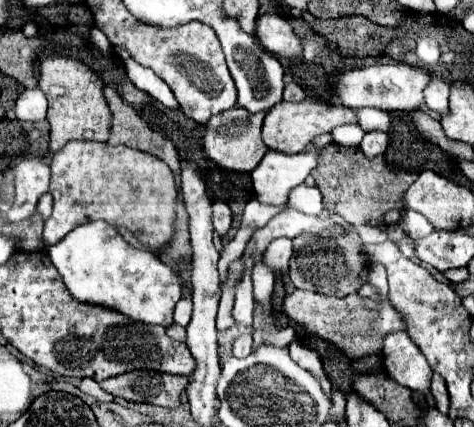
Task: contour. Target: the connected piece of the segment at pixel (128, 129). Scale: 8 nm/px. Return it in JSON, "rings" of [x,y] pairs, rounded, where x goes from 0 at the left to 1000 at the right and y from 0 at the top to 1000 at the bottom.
{"rings":[[[222,201],[222,230],[238,262],[230,337],[264,337],[340,370],[365,398],[378,436],[378,365],[365,333],[302,286],[281,248],[264,244],[234,201]]]}

